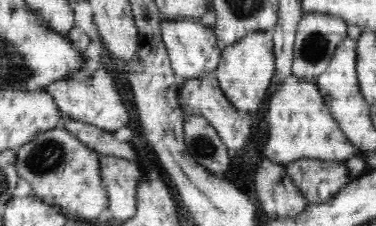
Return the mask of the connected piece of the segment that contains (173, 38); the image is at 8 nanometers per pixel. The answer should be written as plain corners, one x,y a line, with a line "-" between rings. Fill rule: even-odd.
162,18
161,24
162,41
166,45
171,67
181,81
198,78
215,70
221,57
222,44
212,28
204,26
198,19

